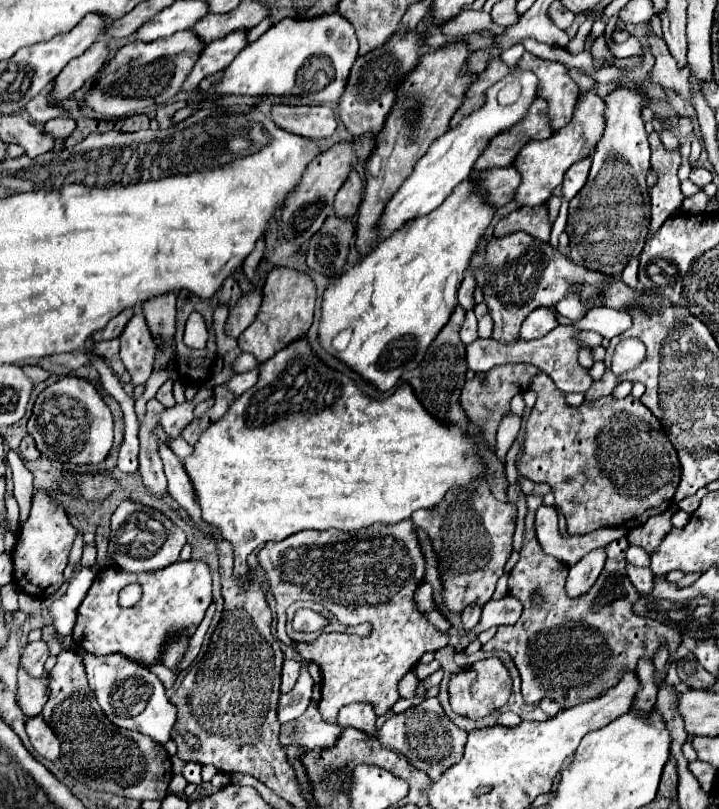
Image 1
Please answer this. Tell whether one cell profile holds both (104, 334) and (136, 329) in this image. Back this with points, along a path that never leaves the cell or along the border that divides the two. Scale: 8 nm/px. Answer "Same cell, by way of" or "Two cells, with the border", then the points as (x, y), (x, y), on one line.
Two cells, with the border (119, 338), (119, 336), (122, 334), (122, 331), (124, 330), (124, 327), (126, 327), (128, 321), (133, 317), (135, 308)

